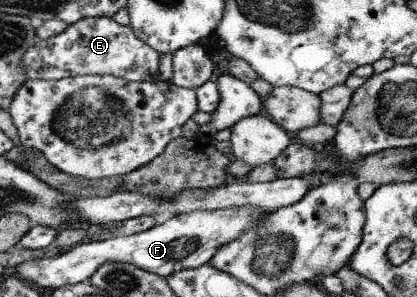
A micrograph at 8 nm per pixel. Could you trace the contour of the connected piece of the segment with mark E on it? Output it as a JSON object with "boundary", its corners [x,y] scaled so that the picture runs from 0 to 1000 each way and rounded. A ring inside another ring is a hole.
{"boundary":[[[264,57],[201,61],[113,135],[94,135],[50,199],[65,269],[134,273],[194,253],[266,253],[302,273],[360,273],[376,256],[381,185],[350,158],[309,88],[285,88]]]}

